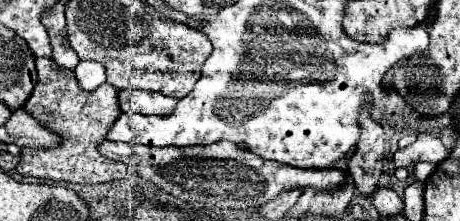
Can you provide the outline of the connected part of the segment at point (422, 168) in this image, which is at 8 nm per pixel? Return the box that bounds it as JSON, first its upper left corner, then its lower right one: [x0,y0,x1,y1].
[414,162,436,181]

